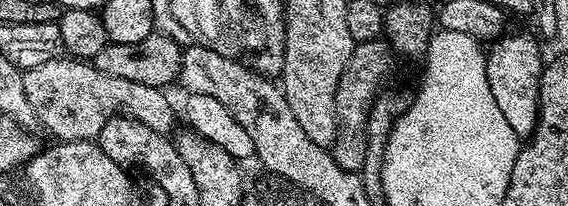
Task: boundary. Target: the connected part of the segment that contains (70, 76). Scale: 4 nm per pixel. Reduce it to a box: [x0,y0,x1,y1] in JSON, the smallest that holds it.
[22,55,174,143]

